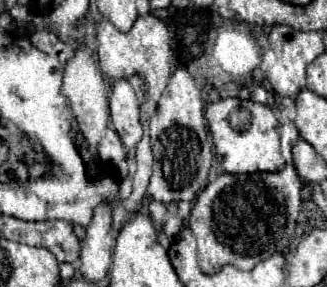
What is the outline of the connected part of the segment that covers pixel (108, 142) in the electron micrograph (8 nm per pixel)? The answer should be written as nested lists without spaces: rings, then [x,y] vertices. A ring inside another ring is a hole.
[[[107,125],[101,135],[101,143],[97,145],[97,155],[101,155],[101,161],[111,161],[111,163],[121,163],[127,155],[125,145],[121,143],[119,135],[113,131],[111,125]]]

